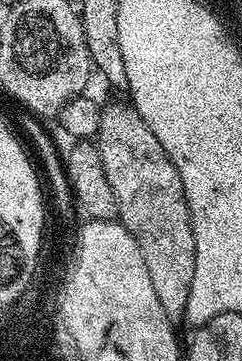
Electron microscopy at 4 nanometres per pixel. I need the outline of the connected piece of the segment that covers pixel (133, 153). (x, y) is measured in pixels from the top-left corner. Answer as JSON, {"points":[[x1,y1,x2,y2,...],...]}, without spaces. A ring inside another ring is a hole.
{"points":[[106,103,101,110,96,142,106,179,118,199,117,220,126,227,142,251,150,283,157,292,158,303,162,305,167,321,173,325,181,324,194,279,196,258,192,218,181,176,170,163,162,143,129,104]]}

